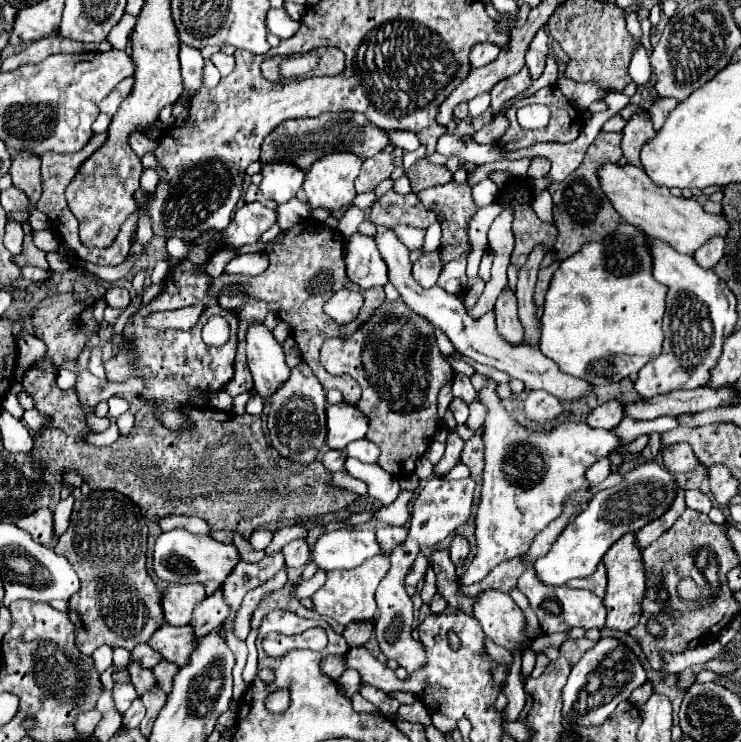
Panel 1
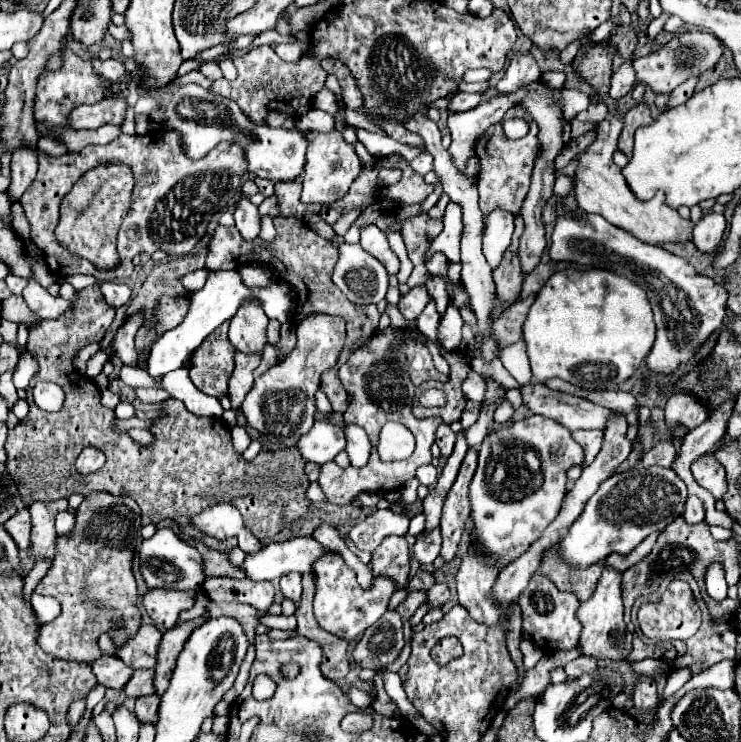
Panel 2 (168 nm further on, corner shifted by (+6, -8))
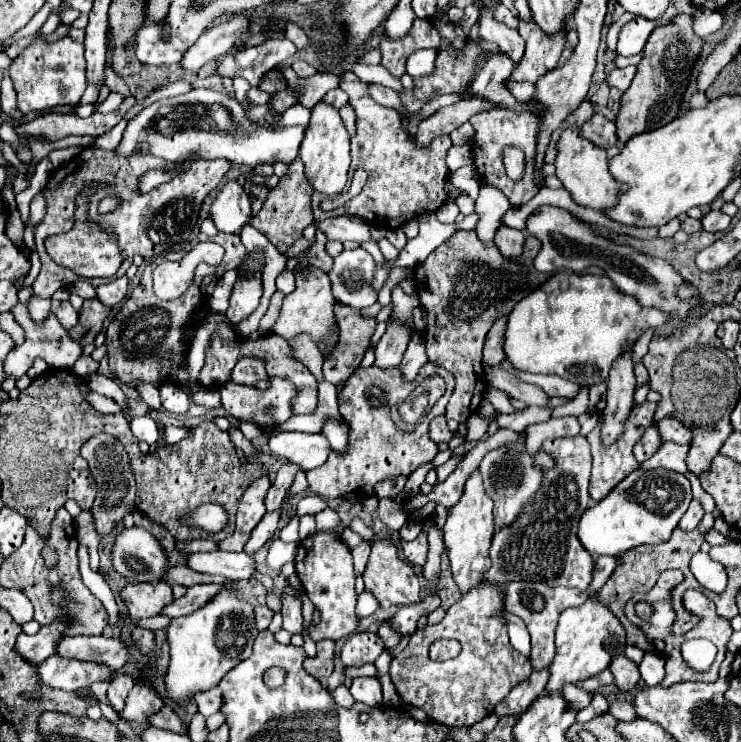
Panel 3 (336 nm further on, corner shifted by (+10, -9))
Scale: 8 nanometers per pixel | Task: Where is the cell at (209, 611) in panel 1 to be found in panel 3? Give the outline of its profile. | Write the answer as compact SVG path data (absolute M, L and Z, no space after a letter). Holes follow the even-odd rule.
M138 683L130 695L126 697L124 709L118 713L120 719L124 721L136 721L136 723L146 723L150 715L156 715L164 701L160 699L158 691L154 687L146 687L146 683Z

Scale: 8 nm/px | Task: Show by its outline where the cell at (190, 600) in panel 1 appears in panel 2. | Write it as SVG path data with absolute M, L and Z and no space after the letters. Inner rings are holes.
M148 590L144 594L144 608L154 624L162 630L170 630L176 626L176 620L182 610L194 606L192 592L178 592L178 590Z

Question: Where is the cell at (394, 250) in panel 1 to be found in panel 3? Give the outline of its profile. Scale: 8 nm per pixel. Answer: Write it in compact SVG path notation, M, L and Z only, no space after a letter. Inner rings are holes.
M328 217L324 221L314 221L312 223L316 229L326 233L326 237L332 241L370 241L370 223L366 223L362 217Z

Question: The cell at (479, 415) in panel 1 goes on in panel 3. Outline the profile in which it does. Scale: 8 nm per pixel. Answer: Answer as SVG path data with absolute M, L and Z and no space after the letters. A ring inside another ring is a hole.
M422 531L418 539L414 541L400 541L400 551L404 553L406 561L412 565L424 565L426 563L426 553L428 553L428 541L426 541L426 533Z

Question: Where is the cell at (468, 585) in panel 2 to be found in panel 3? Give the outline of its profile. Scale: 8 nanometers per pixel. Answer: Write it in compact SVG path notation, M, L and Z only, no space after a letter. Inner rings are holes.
M476 469L470 475L470 479L466 481L460 501L452 509L448 509L448 517L446 517L446 523L442 529L446 551L450 557L452 575L454 575L454 581L458 583L462 593L470 591L472 587L478 587L482 583L484 573L490 569L488 549L490 549L492 535L494 535L492 507L494 507L494 501L482 489L482 475L478 475L478 469Z

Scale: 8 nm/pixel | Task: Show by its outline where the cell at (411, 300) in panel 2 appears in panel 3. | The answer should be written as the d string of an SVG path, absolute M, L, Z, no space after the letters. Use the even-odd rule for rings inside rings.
M388 321L388 329L374 349L374 355L376 355L374 365L380 369L398 367L408 341L410 341L410 331L398 321Z

